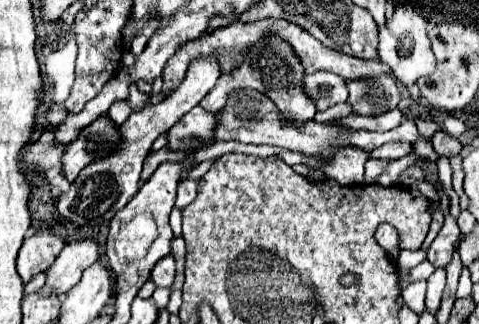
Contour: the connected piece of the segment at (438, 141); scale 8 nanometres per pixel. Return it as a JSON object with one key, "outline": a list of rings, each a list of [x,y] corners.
{"outline":[[[437,131],[437,133],[431,137],[431,141],[433,141],[433,149],[435,149],[437,155],[441,155],[441,157],[453,157],[453,155],[461,153],[461,147],[463,147],[455,137],[451,137],[451,135],[445,133],[445,131]]]}

